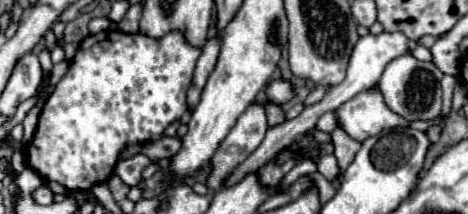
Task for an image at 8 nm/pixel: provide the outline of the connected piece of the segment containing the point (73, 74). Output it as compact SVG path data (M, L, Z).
M106 30L106 32L94 34L94 36L88 36L86 40L82 40L76 56L70 60L70 70L58 82L54 94L46 100L46 104L44 104L44 108L40 112L34 138L28 144L28 166L34 168L40 176L44 176L48 180L58 180L66 190L72 190L72 192L84 192L84 190L90 190L94 184L106 182L112 176L112 170L114 170L114 166L118 162L120 152L128 144L132 144L132 142L150 142L150 140L160 138L164 134L166 126L170 122L174 122L174 120L180 120L180 116L188 110L186 92L190 88L190 82L192 82L198 52L200 52L200 48L190 48L190 44L186 44L186 40L184 40L184 36L180 32L170 32L170 36L164 36L162 40L154 40L154 38L148 38L148 36L142 36L142 34L124 34L124 32L118 32L118 30Z

